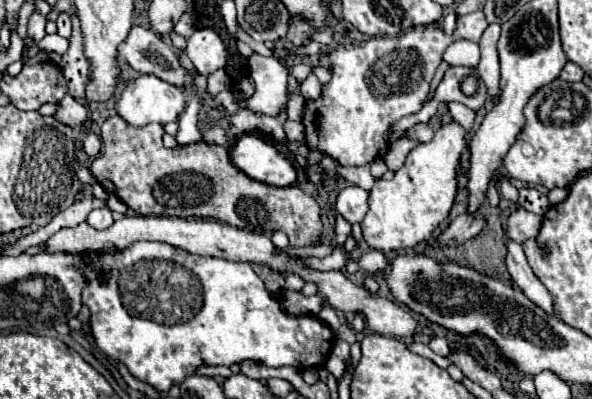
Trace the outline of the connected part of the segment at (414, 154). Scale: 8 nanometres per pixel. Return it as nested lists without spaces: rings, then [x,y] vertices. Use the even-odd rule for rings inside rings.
[[[451,120],[443,124],[431,142],[413,148],[405,164],[391,180],[377,180],[369,190],[369,210],[361,222],[363,240],[381,252],[413,248],[427,240],[431,232],[447,218],[457,196],[457,170],[461,154],[467,148],[467,130]]]

